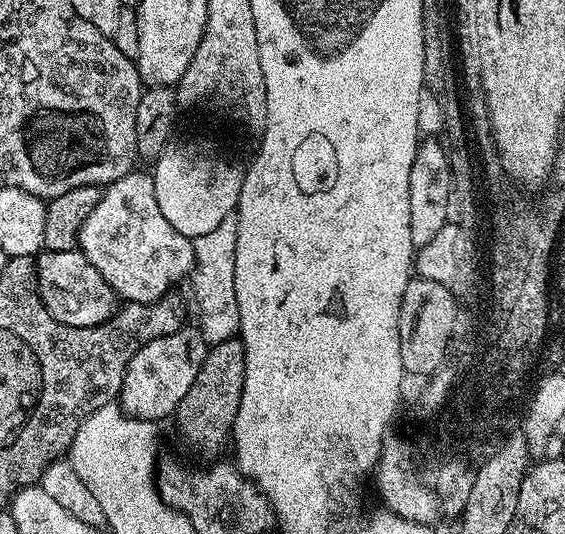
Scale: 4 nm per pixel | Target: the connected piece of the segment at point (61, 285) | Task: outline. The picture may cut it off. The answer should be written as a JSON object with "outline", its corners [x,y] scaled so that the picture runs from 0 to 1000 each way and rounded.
{"outline":[[[143,468],[73,470],[64,481],[67,549],[92,596],[113,610],[170,610],[202,594],[212,562]]]}

